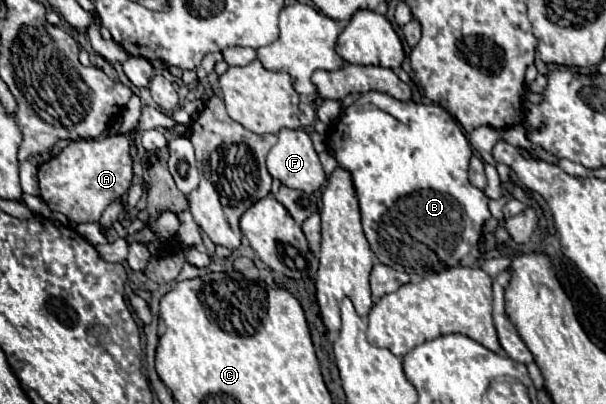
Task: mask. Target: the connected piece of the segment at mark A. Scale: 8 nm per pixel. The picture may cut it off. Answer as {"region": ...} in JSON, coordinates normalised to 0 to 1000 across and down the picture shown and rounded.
{"region":[[[236,265],[226,314],[213,334],[177,334],[167,344],[127,344],[117,349],[97,384],[81,394],[81,418],[68,418],[64,448],[81,453],[81,493],[71,493],[84,522],[104,527],[124,552],[160,552],[167,527],[193,493],[200,493],[216,463],[219,389],[216,359],[229,324],[259,314],[292,314],[292,304],[262,270]]]}

